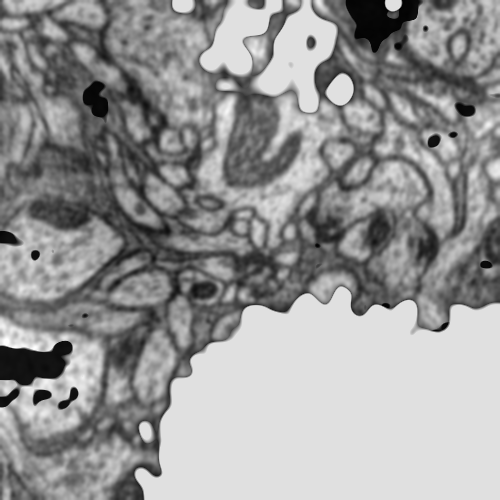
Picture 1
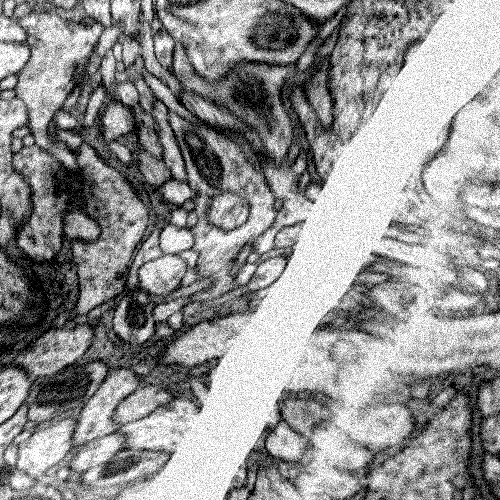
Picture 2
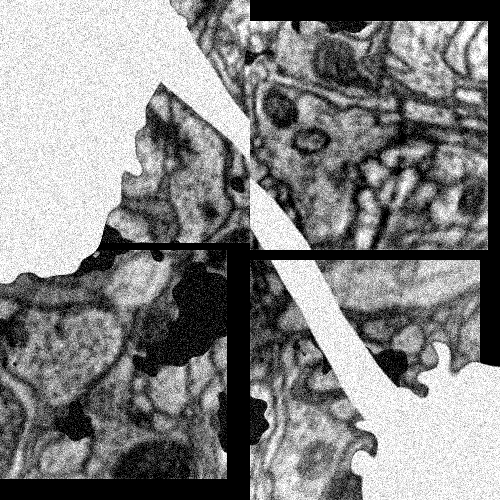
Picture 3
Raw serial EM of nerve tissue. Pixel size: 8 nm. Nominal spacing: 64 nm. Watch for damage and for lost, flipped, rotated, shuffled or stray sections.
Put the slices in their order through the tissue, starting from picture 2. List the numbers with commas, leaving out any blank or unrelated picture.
2, 3, 1

